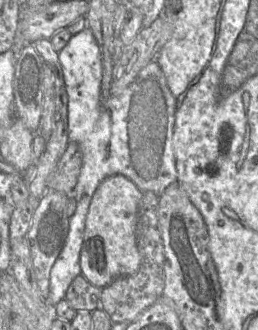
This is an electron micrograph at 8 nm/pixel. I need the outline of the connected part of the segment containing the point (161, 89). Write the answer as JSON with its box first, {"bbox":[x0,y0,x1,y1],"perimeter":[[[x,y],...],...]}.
{"bbox":[46,27,178,308],"perimeter":[[[88,27],[72,35],[65,48],[59,52],[59,60],[69,97],[69,140],[78,144],[83,164],[76,187],[69,195],[77,202],[76,211],[69,219],[66,242],[50,272],[46,301],[51,308],[65,299],[70,283],[81,274],[80,252],[86,217],[93,195],[102,181],[109,176],[121,174],[142,192],[151,191],[158,196],[178,181],[174,150],[176,102],[158,61],[148,63],[121,94],[101,101],[101,51]]]}

